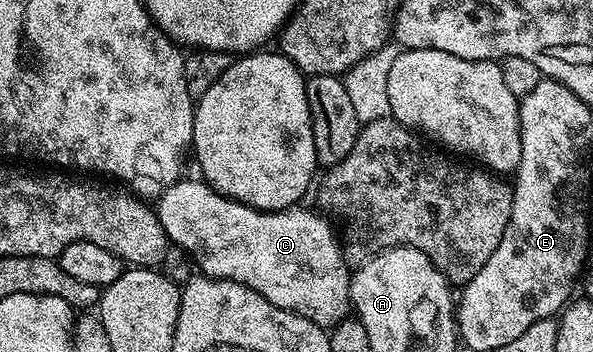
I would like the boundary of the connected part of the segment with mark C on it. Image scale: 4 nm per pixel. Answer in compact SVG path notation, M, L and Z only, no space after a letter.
M179 180L173 182L163 194L158 195L156 199L156 213L160 224L164 228L167 239L183 254L192 259L193 265L198 266L203 275L208 278L223 278L224 280L232 280L233 282L242 282L248 288L255 290L260 296L264 296L264 300L268 300L272 304L276 304L276 308L284 308L291 310L293 314L303 314L308 320L312 320L317 326L323 328L333 328L351 313L352 307L350 304L350 276L352 273L351 267L348 265L348 259L344 253L343 247L340 245L340 238L334 235L334 230L330 227L331 219L325 213L314 210L298 210L302 208L291 208L289 210L257 210L251 206L246 206L243 202L234 202L230 198L225 198L223 194L218 194L213 188L206 185L205 181L197 180L198 182L185 182Z

